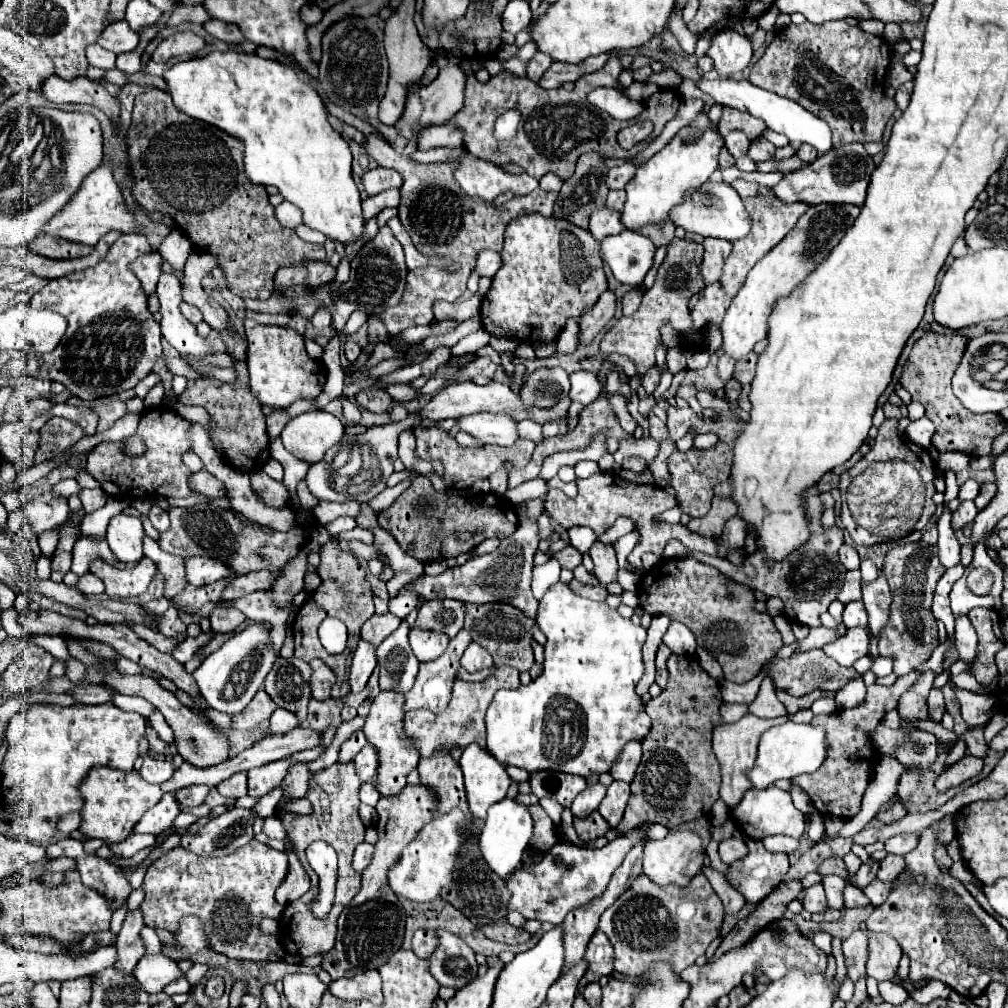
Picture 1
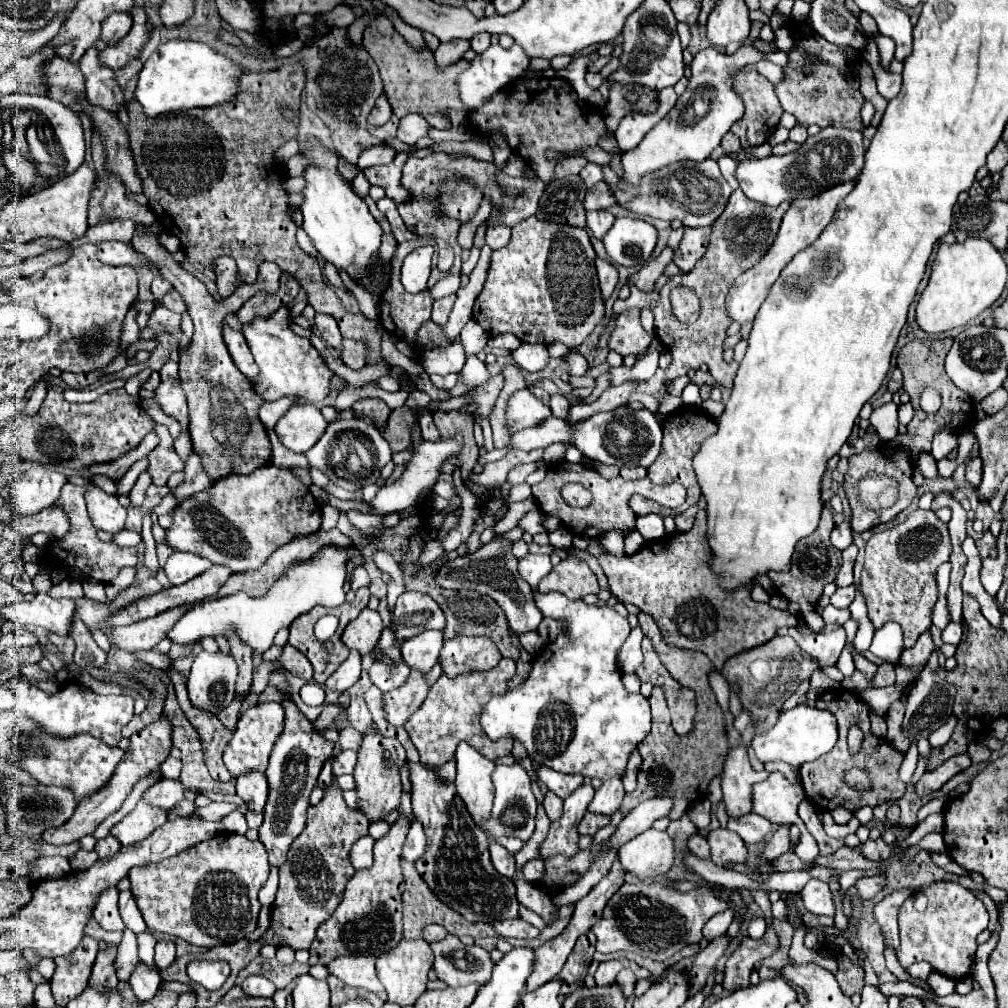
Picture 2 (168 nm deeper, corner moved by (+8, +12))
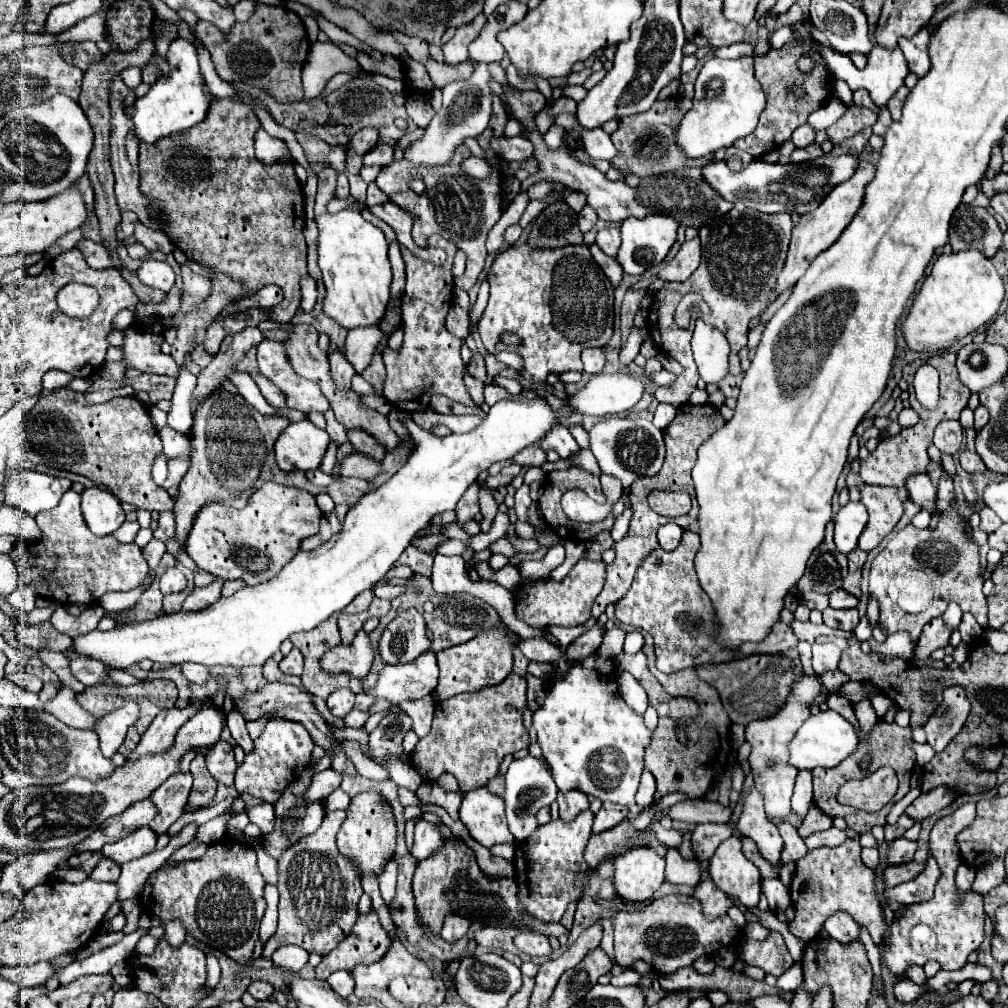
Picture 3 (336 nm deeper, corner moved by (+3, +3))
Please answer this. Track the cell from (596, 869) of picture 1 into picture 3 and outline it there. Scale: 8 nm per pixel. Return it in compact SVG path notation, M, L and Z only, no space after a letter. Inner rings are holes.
M687 799L669 809L669 817L685 823L729 823L731 807L721 803L701 801L701 799Z

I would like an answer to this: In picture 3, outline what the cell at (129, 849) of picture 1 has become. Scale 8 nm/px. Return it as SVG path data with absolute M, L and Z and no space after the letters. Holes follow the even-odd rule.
M103 857L89 877L95 881L101 881L101 883L115 883L119 879L119 873L121 873L121 867L117 863L113 863L111 859Z

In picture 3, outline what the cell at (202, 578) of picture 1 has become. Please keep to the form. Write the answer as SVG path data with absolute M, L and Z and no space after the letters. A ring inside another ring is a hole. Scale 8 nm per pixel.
M173 567L173 569L167 569L163 575L161 575L161 593L163 595L171 595L171 593L179 593L187 587L187 579L185 575Z

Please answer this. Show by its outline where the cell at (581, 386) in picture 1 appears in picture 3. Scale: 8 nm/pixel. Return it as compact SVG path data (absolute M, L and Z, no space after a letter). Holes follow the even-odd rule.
M585 349L581 353L581 361L583 361L585 373L595 375L595 373L601 373L605 367L605 353L603 349Z

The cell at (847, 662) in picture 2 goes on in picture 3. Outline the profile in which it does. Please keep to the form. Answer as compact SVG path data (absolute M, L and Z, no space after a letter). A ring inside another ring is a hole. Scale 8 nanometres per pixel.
M893 633L882 644L871 637L868 639L868 643L872 652L883 653L887 657L907 659L907 661L915 659L915 641L911 641L909 633Z

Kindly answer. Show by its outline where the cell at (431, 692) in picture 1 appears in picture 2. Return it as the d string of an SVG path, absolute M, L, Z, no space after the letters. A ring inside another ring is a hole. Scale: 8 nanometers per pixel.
M410 672L406 678L406 684L402 688L390 690L384 694L384 704L386 704L386 720L392 726L402 726L410 714L418 710L418 706L424 702L430 686L426 682L424 672Z

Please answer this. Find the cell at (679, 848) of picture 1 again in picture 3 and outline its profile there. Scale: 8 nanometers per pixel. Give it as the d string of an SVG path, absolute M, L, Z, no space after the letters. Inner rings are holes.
M647 847L619 855L613 867L615 893L631 903L647 903L665 881L665 859Z

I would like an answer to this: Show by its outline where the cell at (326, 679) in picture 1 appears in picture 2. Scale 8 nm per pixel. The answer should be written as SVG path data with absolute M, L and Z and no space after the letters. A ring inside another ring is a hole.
M290 644L284 646L284 654L280 656L280 662L282 662L284 670L290 670L290 674L294 674L294 676L298 676L298 678L302 678L306 682L312 680L314 672L312 672L310 660L306 660L304 654L298 652L298 650L294 650Z

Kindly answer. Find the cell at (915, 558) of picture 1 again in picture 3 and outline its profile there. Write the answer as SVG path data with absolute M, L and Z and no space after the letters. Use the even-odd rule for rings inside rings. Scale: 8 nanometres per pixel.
M955 475L953 477L953 483L955 483L955 507L953 509L947 509L947 511L943 511L941 513L941 521L939 521L939 525L937 525L937 529L935 531L931 531L931 529L915 529L913 525L907 525L905 529L901 529L899 533L895 533L895 537L887 543L887 547L873 559L873 563L871 563L871 573L869 573L869 595L873 595L873 597L877 597L879 599L879 603L881 603L881 615L879 615L879 621L883 623L883 627L887 629L887 633L897 633L897 631L909 631L911 635L913 635L913 639L917 641L919 639L919 635L921 635L921 629L923 629L923 625L925 623L929 623L931 619L935 619L935 617L941 617L943 613L945 613L945 609L947 609L947 603L949 601L955 601L963 612L970 612L975 615L975 619L979 621L979 625L981 627L987 627L987 599L985 599L985 595L981 593L981 587L983 587L983 577L979 577L979 573L981 573L981 563L979 563L979 547L977 547L977 543L973 541L973 539L967 539L967 537L963 537L963 525L965 523L969 523L969 517L973 515L973 509L969 507L969 503L967 503L967 499L965 499L965 495L963 495L963 491L961 491L961 477L959 475Z

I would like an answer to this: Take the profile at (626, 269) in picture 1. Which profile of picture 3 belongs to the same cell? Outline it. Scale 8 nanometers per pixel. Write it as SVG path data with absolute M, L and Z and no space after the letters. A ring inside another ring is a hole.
M657 213L647 215L643 219L635 219L635 217L625 219L621 223L623 245L621 245L619 255L617 255L617 261L623 267L623 271L629 273L629 275L641 275L649 267L659 265L667 257L667 253L673 247L673 243L677 241L677 229L679 229L679 223L675 219L663 217L663 215L657 215Z

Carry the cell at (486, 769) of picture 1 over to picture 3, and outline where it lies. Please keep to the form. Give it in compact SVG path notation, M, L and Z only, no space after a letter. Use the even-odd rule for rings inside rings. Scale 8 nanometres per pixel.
M479 787L465 793L459 815L469 835L483 847L493 847L499 843L515 843L507 827L503 799L489 793L487 787Z

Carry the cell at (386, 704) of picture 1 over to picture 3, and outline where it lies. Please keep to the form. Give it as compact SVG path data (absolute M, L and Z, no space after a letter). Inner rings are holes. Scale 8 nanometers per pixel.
M369 791L359 793L351 799L351 805L347 807L347 817L337 833L337 849L345 853L351 861L355 861L359 875L381 875L387 861L395 855L395 817L391 805L383 799L381 793Z

